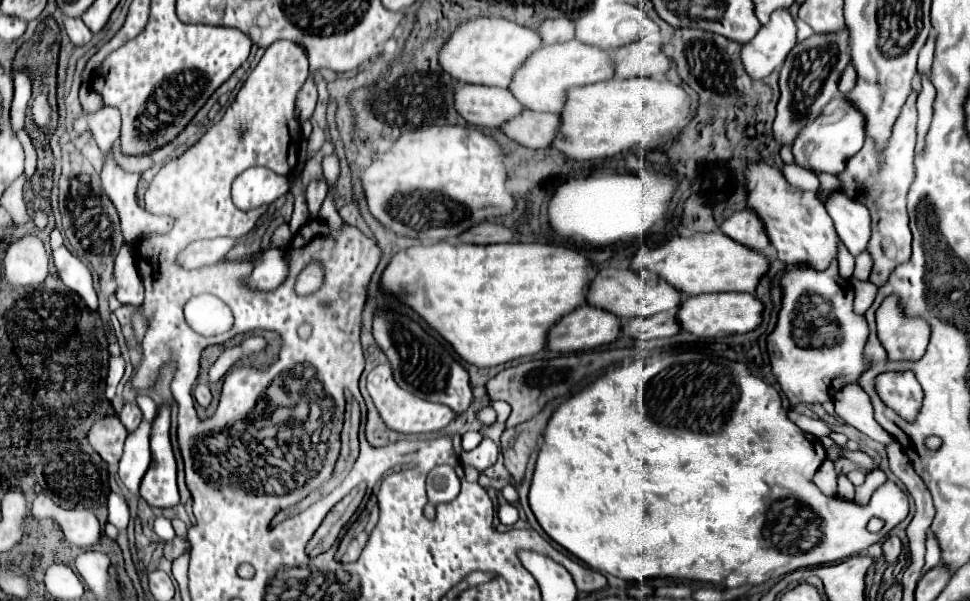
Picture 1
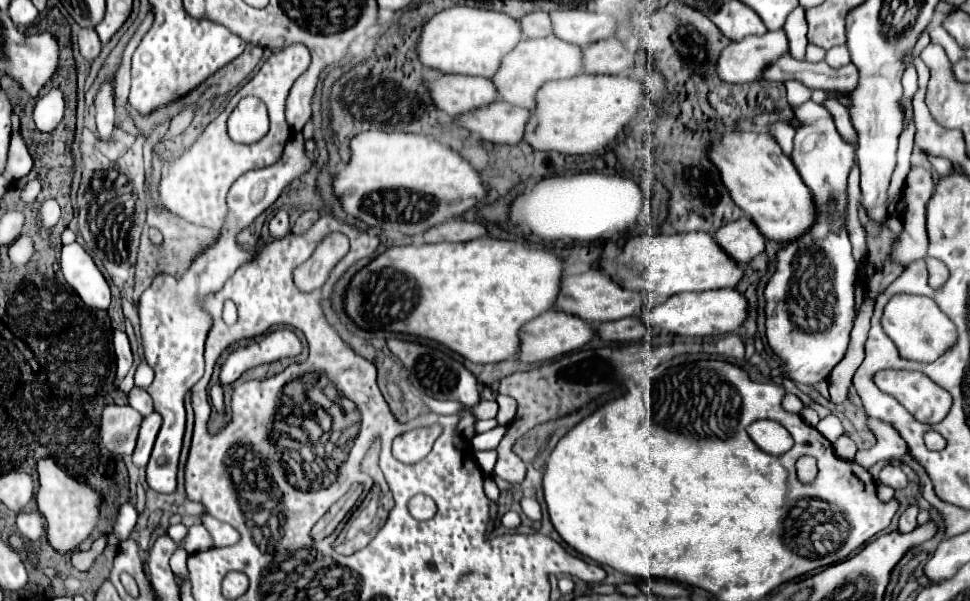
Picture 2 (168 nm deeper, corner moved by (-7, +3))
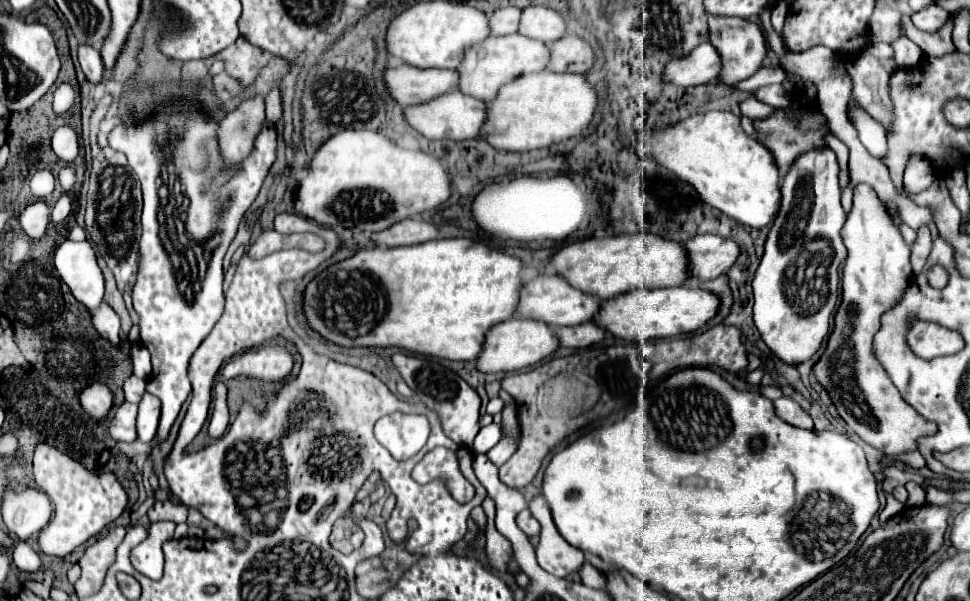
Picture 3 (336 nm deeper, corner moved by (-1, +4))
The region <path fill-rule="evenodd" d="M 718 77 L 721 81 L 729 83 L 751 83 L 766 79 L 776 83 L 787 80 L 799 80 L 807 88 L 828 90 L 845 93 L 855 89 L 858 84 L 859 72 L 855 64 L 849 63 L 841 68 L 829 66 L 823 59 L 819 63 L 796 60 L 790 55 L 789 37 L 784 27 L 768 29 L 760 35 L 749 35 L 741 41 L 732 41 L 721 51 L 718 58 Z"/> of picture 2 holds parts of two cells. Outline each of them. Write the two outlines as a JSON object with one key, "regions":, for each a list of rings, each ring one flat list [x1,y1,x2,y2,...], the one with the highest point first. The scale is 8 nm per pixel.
{"regions":[[[784,27,768,29,760,35,749,35,741,41,732,41,721,51,721,57,718,58,718,77,729,83,759,81,763,72,785,55,790,55,790,45]],[[785,55,771,64,763,72,762,79,784,83,787,80,799,80,807,88,845,93,855,89,858,84,859,72,855,64,849,63,841,68,829,66,823,59,819,63,796,60,791,55]]]}

